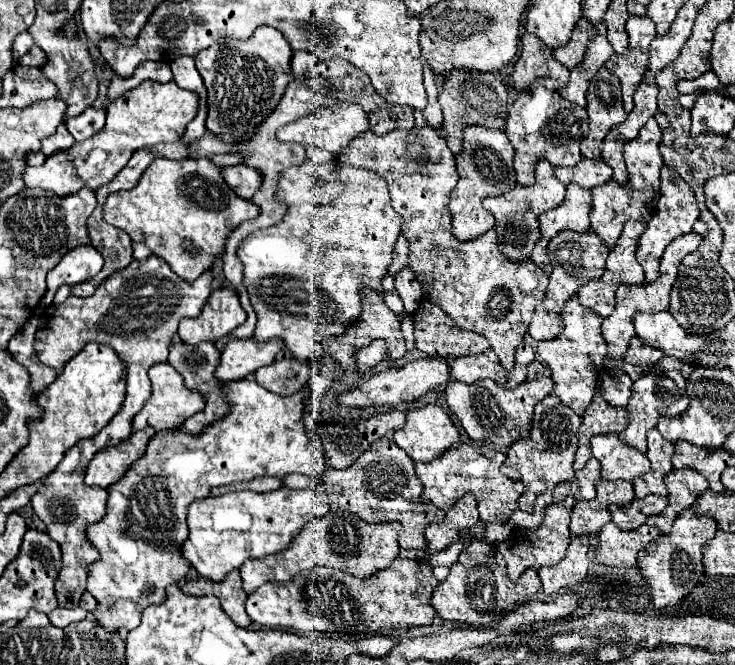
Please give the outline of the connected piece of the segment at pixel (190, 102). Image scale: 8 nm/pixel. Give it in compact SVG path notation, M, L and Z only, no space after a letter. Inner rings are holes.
M145 80L137 88L119 96L119 100L111 100L107 104L107 122L103 132L91 136L83 144L75 144L67 152L55 152L55 156L47 156L41 166L27 166L23 172L23 180L27 188L43 188L53 190L57 196L69 196L81 188L99 188L107 184L131 158L131 154L143 146L153 146L159 142L175 142L183 136L185 126L197 114L195 92L187 92L179 88L175 82L153 82Z

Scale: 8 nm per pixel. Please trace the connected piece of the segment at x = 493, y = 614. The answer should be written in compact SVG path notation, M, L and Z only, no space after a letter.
M479 520L479 524L473 524L471 528L465 528L465 532L459 534L459 540L465 540L467 544L459 554L459 560L449 568L449 576L433 590L431 606L445 620L491 628L491 624L497 622L501 614L531 600L535 592L541 588L541 580L537 572L531 568L523 572L523 576L517 582L511 582L501 552L497 550L497 546L489 544L483 538L483 534L485 534L483 520Z

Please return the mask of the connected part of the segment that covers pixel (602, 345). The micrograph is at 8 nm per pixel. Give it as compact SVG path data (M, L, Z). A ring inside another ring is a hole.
M571 296L571 300L567 300L561 312L561 320L565 324L563 332L559 332L555 340L539 342L537 354L551 368L551 378L555 380L555 388L553 388L555 396L559 396L563 404L567 404L581 416L595 394L597 376L603 366L603 358L607 354L607 342L603 340L603 334L601 334L603 318L595 316L591 308L583 308L577 296Z

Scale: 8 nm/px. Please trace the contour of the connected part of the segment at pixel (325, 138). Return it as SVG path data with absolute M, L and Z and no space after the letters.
M337 104L335 108L319 108L315 112L311 112L305 118L299 118L283 128L279 128L277 138L281 142L297 142L301 146L317 146L317 148L325 148L331 154L339 154L355 136L363 134L369 130L369 120L367 114L363 112L363 108L359 108L359 104Z

